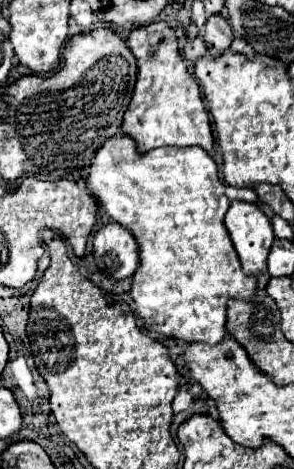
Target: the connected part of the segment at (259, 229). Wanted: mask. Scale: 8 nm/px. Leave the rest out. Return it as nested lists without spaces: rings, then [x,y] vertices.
[[[233,201],[231,207],[229,207],[229,211],[227,211],[227,215],[225,215],[225,225],[227,225],[227,231],[229,231],[231,239],[233,239],[237,255],[241,259],[243,271],[247,275],[255,275],[259,289],[265,289],[265,285],[267,285],[267,281],[271,277],[267,273],[267,255],[269,255],[269,249],[271,249],[273,239],[275,239],[269,217],[255,203]]]

